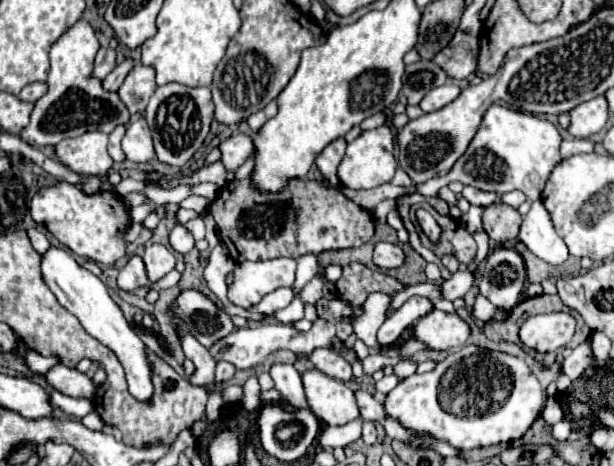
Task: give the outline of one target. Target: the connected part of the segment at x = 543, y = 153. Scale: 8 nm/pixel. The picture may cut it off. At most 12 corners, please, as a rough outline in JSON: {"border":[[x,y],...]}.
{"border":[[491,104],[449,174],[343,194],[371,210],[453,180],[531,202],[561,162],[557,128]]}

